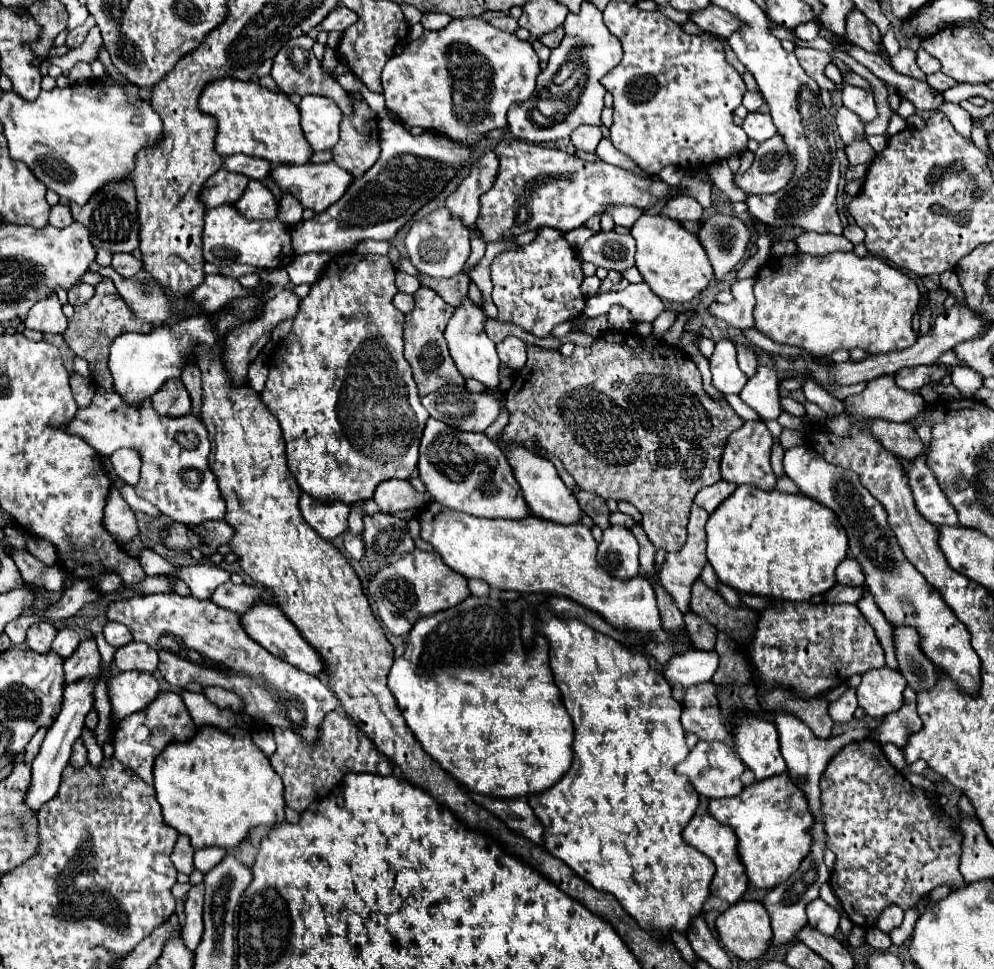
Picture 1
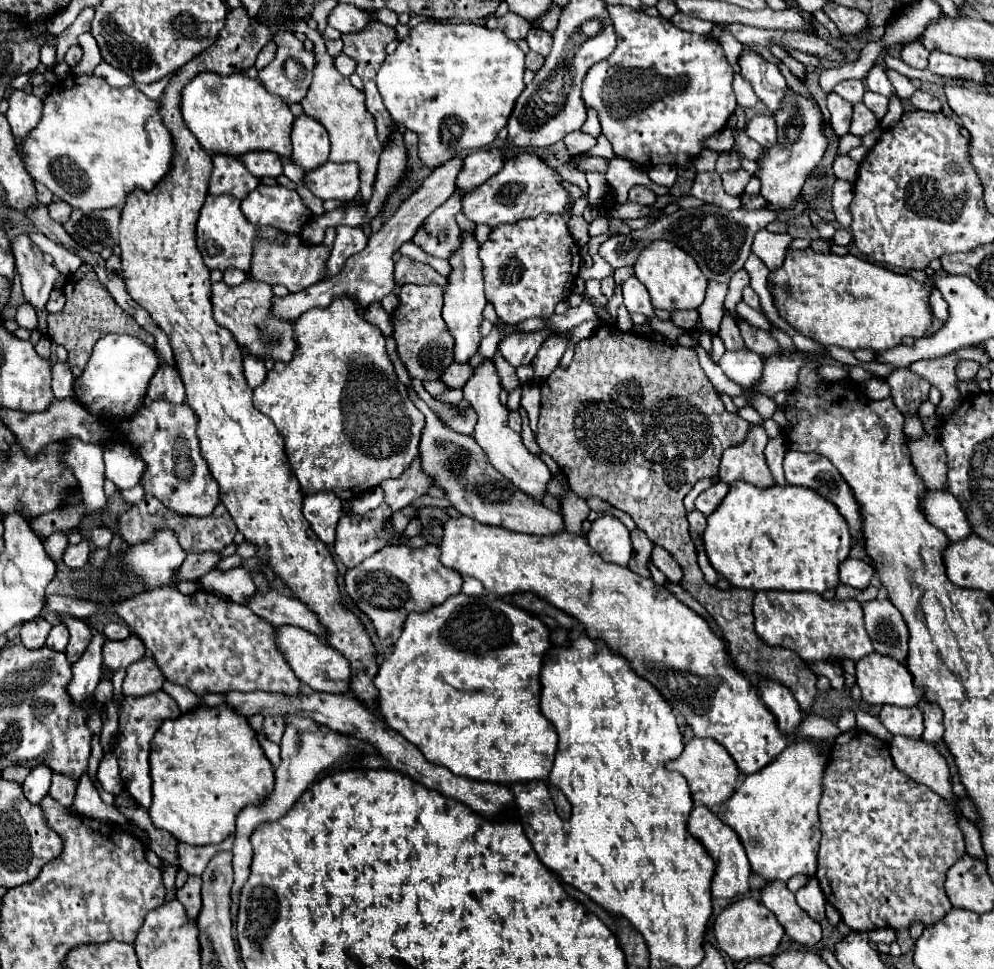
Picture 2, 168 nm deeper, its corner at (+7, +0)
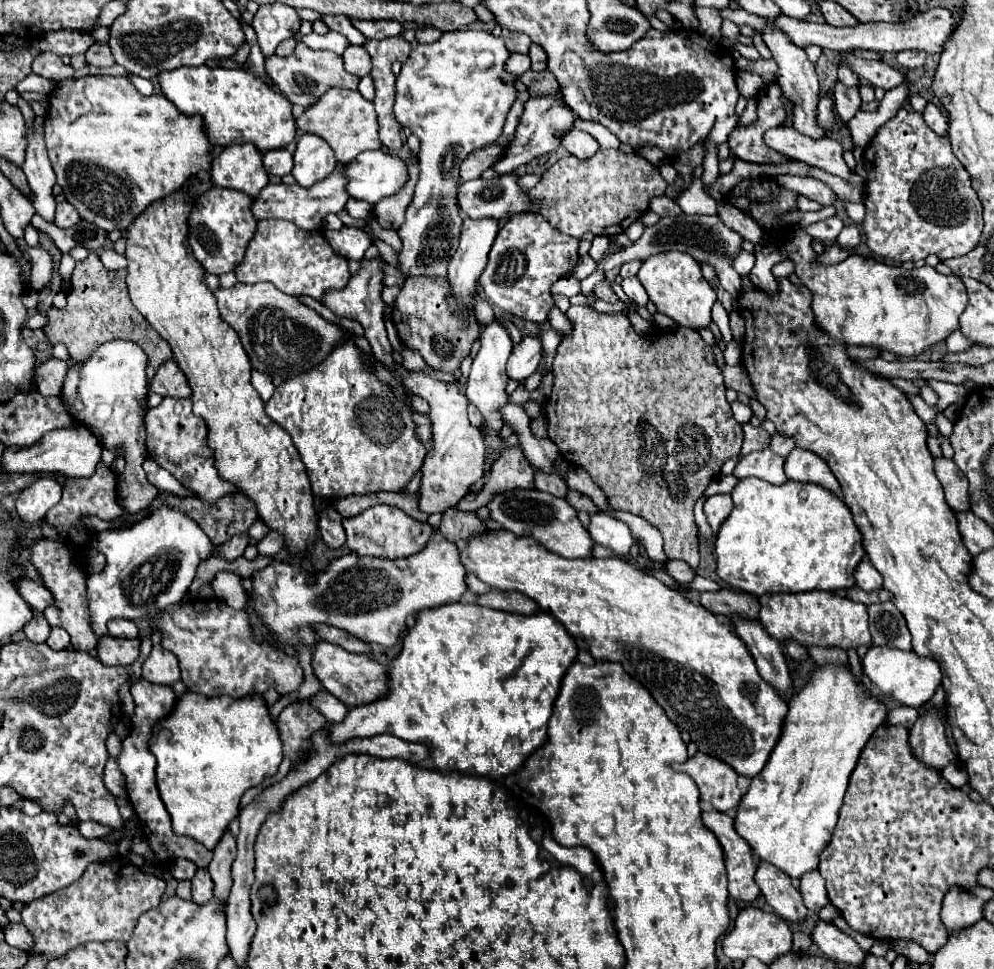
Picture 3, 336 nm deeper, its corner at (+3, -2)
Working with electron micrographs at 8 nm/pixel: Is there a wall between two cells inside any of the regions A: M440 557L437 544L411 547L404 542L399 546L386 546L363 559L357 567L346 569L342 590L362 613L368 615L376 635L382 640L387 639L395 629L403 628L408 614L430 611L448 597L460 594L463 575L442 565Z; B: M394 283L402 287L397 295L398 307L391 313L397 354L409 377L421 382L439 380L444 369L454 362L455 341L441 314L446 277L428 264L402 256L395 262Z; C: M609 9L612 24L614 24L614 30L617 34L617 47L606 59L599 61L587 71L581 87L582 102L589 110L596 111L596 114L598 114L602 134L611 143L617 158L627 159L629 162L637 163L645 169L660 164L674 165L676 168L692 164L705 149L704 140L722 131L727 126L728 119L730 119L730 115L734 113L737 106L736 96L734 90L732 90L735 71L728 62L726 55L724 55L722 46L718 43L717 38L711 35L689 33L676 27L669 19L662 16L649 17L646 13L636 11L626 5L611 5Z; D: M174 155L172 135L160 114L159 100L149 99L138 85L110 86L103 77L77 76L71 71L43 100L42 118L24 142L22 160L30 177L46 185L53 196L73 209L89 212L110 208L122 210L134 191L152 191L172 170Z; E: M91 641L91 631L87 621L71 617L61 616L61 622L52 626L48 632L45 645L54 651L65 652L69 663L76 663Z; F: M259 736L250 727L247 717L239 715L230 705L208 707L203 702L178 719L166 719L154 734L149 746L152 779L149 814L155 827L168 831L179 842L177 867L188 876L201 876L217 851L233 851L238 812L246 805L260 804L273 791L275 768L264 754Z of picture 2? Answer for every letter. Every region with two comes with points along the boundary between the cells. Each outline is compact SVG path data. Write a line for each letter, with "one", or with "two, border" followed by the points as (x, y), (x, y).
A: one
B: two, border (401, 286), (406, 283), (434, 283), (441, 288)
C: one
D: one
E: two, border (60, 622), (66, 627), (68, 632), (65, 651)
F: two, border (234, 834), (231, 833), (217, 844), (192, 845), (186, 842), (179, 842)

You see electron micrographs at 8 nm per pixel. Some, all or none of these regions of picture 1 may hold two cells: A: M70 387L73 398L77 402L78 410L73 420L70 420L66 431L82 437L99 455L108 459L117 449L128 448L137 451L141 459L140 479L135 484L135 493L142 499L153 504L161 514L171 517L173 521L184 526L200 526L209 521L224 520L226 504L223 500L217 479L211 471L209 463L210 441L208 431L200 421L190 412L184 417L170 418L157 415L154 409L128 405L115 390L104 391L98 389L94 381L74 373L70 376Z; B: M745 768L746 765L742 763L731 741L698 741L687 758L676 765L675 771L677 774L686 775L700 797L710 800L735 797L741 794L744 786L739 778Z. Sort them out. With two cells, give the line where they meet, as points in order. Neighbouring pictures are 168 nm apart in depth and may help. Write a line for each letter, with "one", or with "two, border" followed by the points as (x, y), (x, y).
A: two, border (97, 387), (90, 403), (84, 408), (78, 408)
B: one

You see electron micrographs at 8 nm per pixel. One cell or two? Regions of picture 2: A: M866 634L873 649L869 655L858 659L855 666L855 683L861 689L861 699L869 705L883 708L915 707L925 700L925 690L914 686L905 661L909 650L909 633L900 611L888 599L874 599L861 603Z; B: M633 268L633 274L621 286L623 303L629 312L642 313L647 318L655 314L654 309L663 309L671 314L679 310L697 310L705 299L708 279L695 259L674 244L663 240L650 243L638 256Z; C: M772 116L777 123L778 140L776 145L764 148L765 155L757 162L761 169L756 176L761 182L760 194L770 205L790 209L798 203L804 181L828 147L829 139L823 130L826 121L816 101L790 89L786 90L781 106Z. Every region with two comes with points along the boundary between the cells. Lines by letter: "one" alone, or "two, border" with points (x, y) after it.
A: two, border (875, 650), (888, 654), (899, 662), (904, 663)
B: two, border (633, 273), (647, 290), (653, 309)
C: one

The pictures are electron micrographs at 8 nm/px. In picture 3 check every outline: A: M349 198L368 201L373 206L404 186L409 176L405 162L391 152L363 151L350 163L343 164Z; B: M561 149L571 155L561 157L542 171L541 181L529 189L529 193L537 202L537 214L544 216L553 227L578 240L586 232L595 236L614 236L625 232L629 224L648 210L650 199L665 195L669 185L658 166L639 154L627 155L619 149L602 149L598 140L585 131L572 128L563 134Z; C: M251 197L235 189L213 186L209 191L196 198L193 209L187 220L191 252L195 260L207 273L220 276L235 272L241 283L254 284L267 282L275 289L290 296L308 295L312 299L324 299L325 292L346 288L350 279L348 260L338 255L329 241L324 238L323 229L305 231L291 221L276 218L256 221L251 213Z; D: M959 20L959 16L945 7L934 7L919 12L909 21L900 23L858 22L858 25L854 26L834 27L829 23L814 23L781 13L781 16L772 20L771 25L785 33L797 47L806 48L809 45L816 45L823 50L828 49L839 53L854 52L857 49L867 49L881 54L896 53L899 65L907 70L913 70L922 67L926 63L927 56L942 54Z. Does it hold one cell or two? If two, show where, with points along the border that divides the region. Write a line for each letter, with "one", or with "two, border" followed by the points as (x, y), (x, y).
A: one
B: two, border (600, 147), (593, 155), (587, 158), (579, 158), (574, 154), (571, 155)
C: two, border (257, 222), (255, 231), (246, 245), (245, 255), (234, 268), (235, 271)
D: two, border (897, 54), (902, 50), (912, 49), (921, 50), (927, 55)

